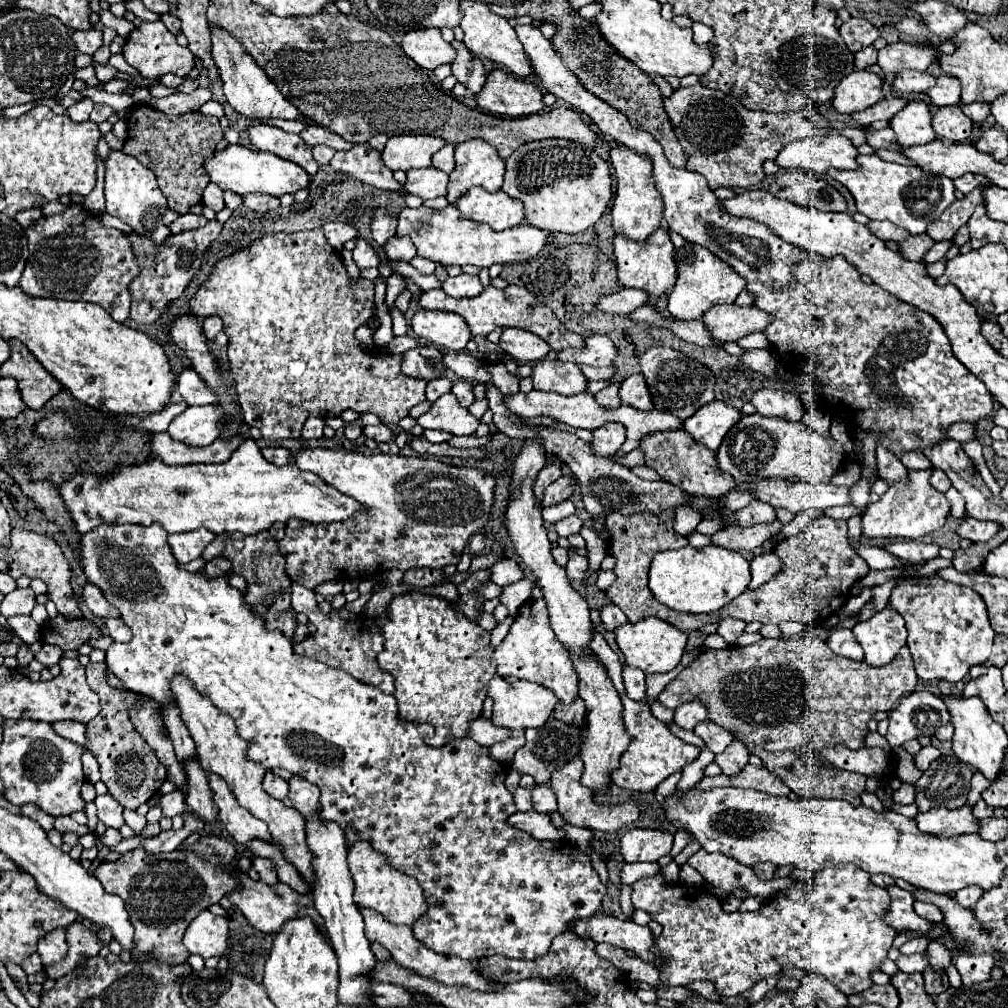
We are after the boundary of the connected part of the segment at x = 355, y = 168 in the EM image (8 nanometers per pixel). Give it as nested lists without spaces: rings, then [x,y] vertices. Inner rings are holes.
[[[367,143],[353,145],[349,151],[337,151],[331,167],[377,189],[403,193],[403,187],[393,179],[393,171],[383,165],[381,153]]]

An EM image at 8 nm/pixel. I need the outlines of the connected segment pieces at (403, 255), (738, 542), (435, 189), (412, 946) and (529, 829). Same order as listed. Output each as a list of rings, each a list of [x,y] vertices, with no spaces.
[[[393,235],[391,241],[387,241],[387,247],[383,247],[385,255],[393,261],[405,261],[409,263],[417,253],[415,253],[415,247],[411,245],[411,239],[409,237],[399,237],[399,235]]]
[[[777,519],[771,525],[751,525],[751,527],[739,527],[731,525],[719,533],[713,535],[713,545],[733,549],[733,551],[753,551],[755,547],[761,547],[763,541],[777,535],[783,523]]]
[[[435,167],[411,169],[407,171],[405,189],[407,193],[417,195],[421,199],[435,199],[447,195],[447,183],[449,183],[449,175]]]
[[[361,909],[361,915],[363,915],[363,921],[365,921],[365,935],[367,935],[367,939],[375,941],[375,943],[381,943],[399,965],[411,969],[413,973],[417,973],[421,977],[427,977],[427,979],[435,979],[435,981],[445,983],[445,985],[463,983],[463,985],[467,985],[471,989],[479,989],[479,991],[489,991],[489,989],[495,987],[493,981],[485,979],[483,975],[479,975],[473,969],[471,961],[465,961],[461,957],[451,957],[451,955],[439,955],[439,953],[427,949],[425,945],[421,945],[413,937],[411,927],[407,927],[407,925],[391,925],[389,921],[385,921],[379,913],[375,913],[371,909]]]
[[[535,809],[511,815],[509,825],[533,835],[535,839],[547,839],[547,841],[565,839],[565,831],[561,827],[555,827],[547,813],[537,813]]]

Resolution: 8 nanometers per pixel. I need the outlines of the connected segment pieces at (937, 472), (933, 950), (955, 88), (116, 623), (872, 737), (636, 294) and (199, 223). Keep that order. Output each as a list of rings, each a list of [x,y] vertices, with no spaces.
[[[933,469],[933,475],[931,475],[929,483],[931,483],[937,491],[941,491],[941,493],[945,493],[945,491],[951,487],[951,483],[949,483],[947,475],[945,475],[941,469]]]
[[[931,941],[929,949],[927,949],[927,955],[929,955],[929,965],[933,969],[945,971],[951,965],[951,953],[947,951],[945,945],[941,945],[941,941]]]
[[[939,75],[937,85],[925,91],[935,107],[945,107],[945,105],[957,105],[961,101],[961,85],[955,77],[949,75]]]
[[[105,619],[105,631],[121,643],[127,643],[131,639],[131,629],[127,629],[127,625],[121,619]]]
[[[869,732],[865,738],[865,743],[868,747],[881,747],[887,753],[892,753],[892,747],[878,732]]]
[[[621,289],[609,297],[601,297],[597,309],[605,313],[627,315],[637,307],[643,307],[645,303],[647,303],[647,293],[643,293],[643,289]]]
[[[185,213],[185,215],[179,215],[171,225],[171,233],[179,233],[179,231],[187,231],[187,229],[197,229],[197,227],[203,227],[207,223],[207,219],[203,215],[191,215],[191,213]]]

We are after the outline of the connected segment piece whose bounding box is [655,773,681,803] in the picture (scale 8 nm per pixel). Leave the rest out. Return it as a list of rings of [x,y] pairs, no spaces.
[[[675,773],[675,775],[667,777],[667,781],[663,781],[663,783],[655,789],[655,797],[657,797],[657,801],[659,801],[659,803],[663,803],[663,801],[665,801],[665,797],[667,797],[667,795],[671,795],[671,793],[677,789],[679,779],[681,779],[681,773]]]

